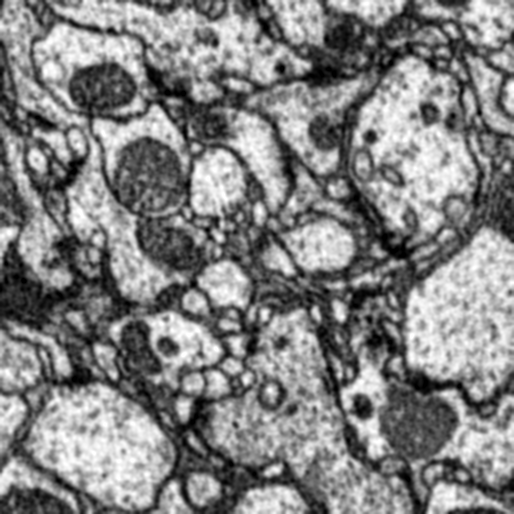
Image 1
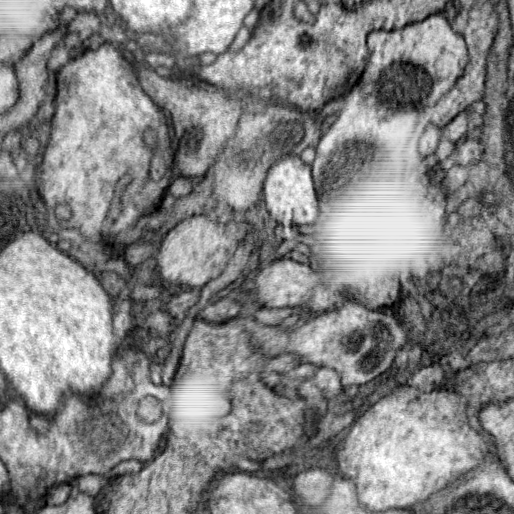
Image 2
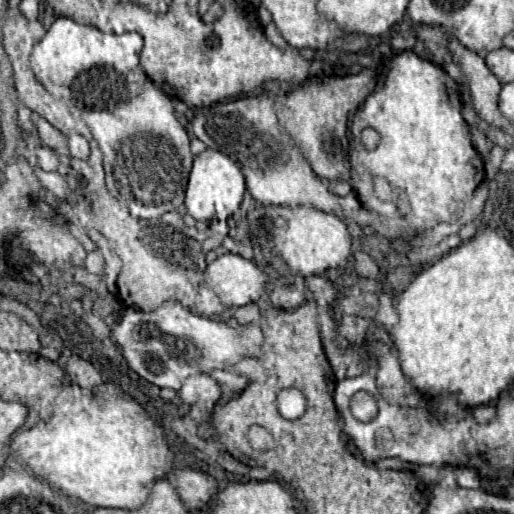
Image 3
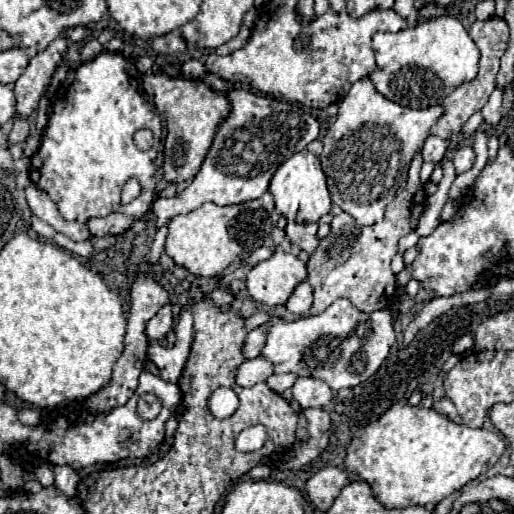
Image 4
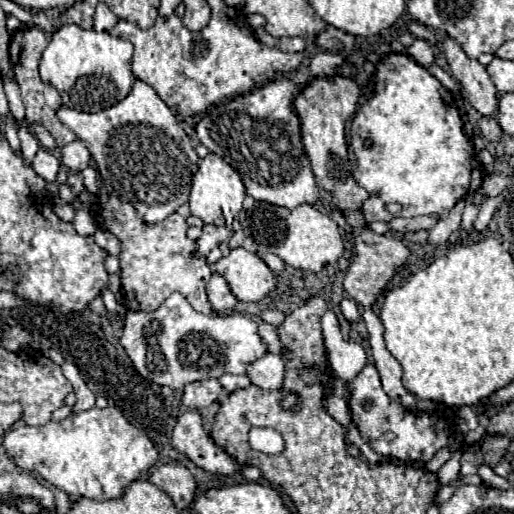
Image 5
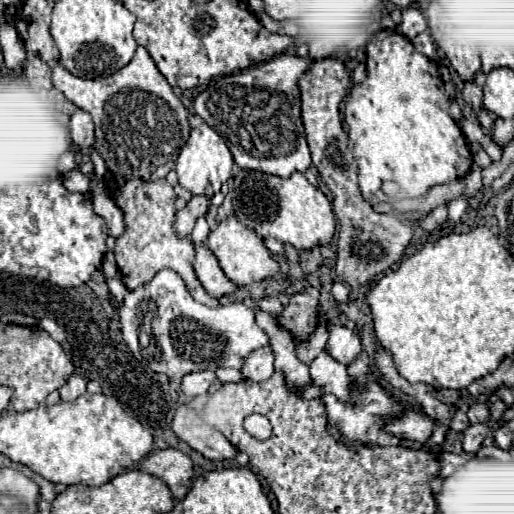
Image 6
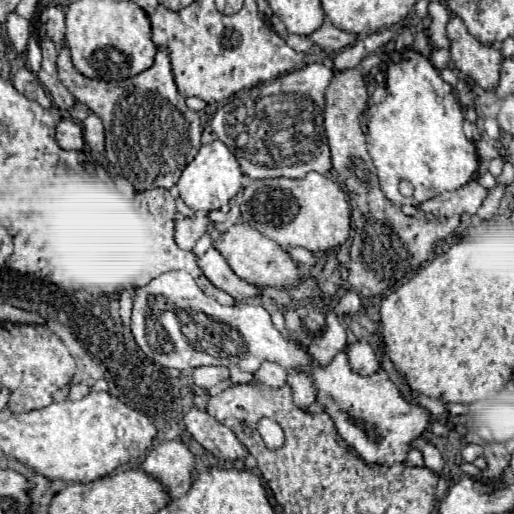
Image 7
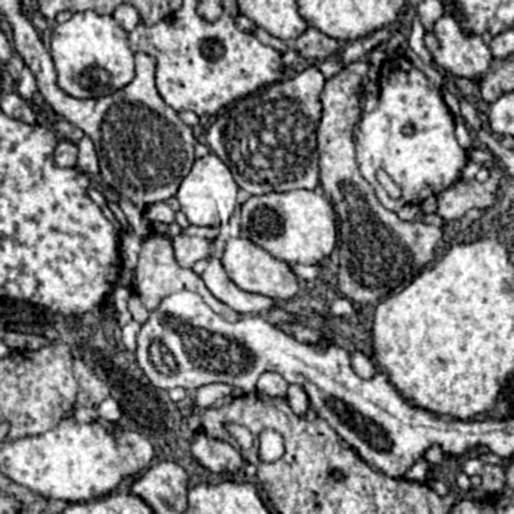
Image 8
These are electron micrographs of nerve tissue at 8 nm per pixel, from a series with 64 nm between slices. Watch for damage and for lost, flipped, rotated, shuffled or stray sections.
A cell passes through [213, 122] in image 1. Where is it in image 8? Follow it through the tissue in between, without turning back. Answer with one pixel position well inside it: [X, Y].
[269, 141]

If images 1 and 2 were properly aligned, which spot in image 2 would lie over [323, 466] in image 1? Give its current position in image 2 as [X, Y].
[190, 458]

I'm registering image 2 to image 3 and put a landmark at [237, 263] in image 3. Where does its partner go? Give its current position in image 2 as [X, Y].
[277, 267]

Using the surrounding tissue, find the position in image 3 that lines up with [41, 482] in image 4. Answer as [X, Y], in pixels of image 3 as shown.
[472, 482]

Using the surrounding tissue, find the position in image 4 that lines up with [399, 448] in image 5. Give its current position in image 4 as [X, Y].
[116, 450]

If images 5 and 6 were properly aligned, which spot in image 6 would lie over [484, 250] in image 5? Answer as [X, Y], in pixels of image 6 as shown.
[477, 238]

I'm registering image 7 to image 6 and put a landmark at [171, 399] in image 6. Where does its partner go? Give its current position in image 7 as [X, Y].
[179, 391]

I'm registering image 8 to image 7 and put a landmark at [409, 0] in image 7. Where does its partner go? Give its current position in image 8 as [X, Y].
[396, 4]

